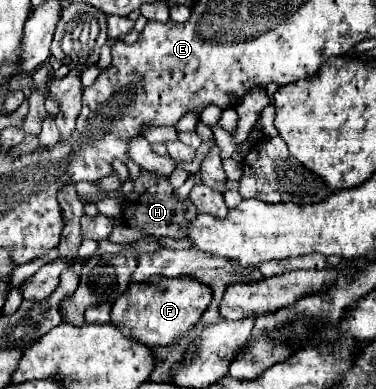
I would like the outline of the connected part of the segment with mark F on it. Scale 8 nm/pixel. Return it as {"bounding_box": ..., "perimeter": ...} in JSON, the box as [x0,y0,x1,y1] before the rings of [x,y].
{"bounding_box":[110,276,210,348],"perimeter":[[[160,276],[160,280],[150,280],[148,284],[128,284],[128,288],[116,298],[110,318],[124,336],[142,342],[148,348],[172,346],[198,324],[202,312],[210,306],[210,300],[210,288],[200,284],[198,280],[192,280],[190,276]]]}

